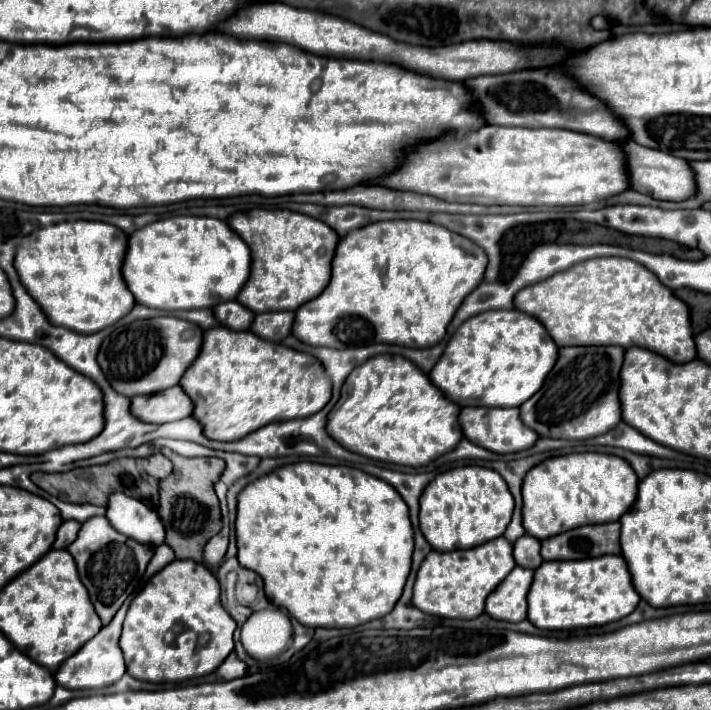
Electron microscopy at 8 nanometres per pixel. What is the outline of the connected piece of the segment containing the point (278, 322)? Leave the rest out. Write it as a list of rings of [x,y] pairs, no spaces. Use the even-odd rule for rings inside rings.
[[[266,312],[266,314],[256,314],[250,330],[254,330],[254,334],[258,334],[260,338],[266,338],[270,342],[280,342],[290,334],[292,322],[294,322],[294,312]]]

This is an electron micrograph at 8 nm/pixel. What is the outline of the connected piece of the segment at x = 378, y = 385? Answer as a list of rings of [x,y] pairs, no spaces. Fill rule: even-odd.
[[[380,354],[368,358],[364,364],[356,366],[354,372],[350,372],[350,376],[342,386],[340,400],[328,414],[326,432],[340,446],[346,446],[346,450],[366,456],[370,460],[402,464],[402,466],[426,466],[438,456],[454,450],[456,444],[464,438],[458,422],[458,414],[460,414],[460,406],[450,402],[430,382],[430,378],[408,358],[394,354]]]

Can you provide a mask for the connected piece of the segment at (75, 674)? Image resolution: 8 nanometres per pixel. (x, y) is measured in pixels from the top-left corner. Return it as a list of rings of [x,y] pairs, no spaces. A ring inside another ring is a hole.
[[[122,608],[108,626],[104,626],[90,642],[86,642],[74,656],[70,656],[66,662],[62,662],[62,666],[56,670],[54,678],[60,686],[68,688],[68,690],[86,690],[86,688],[102,688],[102,686],[110,686],[114,682],[118,682],[124,672],[126,672],[126,664],[122,658],[122,650],[118,646],[120,640],[120,632],[122,632],[122,622],[124,622],[124,614],[126,610]]]

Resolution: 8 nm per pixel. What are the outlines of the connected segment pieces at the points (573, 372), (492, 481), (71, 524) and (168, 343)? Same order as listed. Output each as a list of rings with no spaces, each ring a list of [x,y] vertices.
[[[572,346],[560,348],[554,370],[546,376],[546,382],[530,402],[520,406],[520,418],[526,426],[546,438],[586,440],[606,430],[612,430],[620,422],[620,366],[624,350],[618,346]]]
[[[460,466],[438,474],[422,492],[420,530],[434,550],[466,550],[498,538],[492,534],[504,534],[512,520],[512,512],[514,498],[506,480],[496,470],[482,466]]]
[[[74,520],[62,522],[62,526],[58,528],[54,548],[68,548],[70,542],[74,542],[74,538],[78,536],[78,530],[80,530],[80,522],[74,522]]]
[[[158,316],[126,326],[114,326],[100,346],[98,364],[118,394],[134,398],[138,394],[154,394],[178,384],[190,362],[198,356],[200,346],[200,326],[172,316]]]

